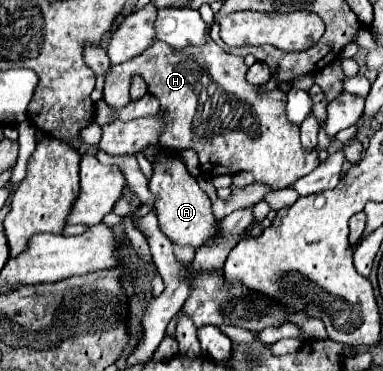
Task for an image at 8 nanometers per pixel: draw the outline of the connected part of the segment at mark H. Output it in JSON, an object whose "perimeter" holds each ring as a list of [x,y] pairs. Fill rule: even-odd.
{"perimeter":[[[212,39],[204,47],[184,47],[170,49],[162,41],[156,41],[144,55],[134,57],[126,63],[112,65],[106,75],[104,101],[112,107],[126,107],[130,101],[128,87],[130,77],[140,75],[148,85],[148,93],[158,97],[160,107],[168,115],[168,123],[160,135],[160,145],[166,149],[194,149],[200,157],[200,167],[208,175],[234,175],[238,171],[250,171],[258,183],[266,183],[274,189],[284,189],[294,185],[300,177],[318,167],[318,153],[304,151],[300,145],[300,129],[286,119],[286,93],[280,89],[262,93],[258,85],[248,85],[248,67],[242,57],[222,51]],[[198,111],[202,111],[202,121],[194,121]]]}

